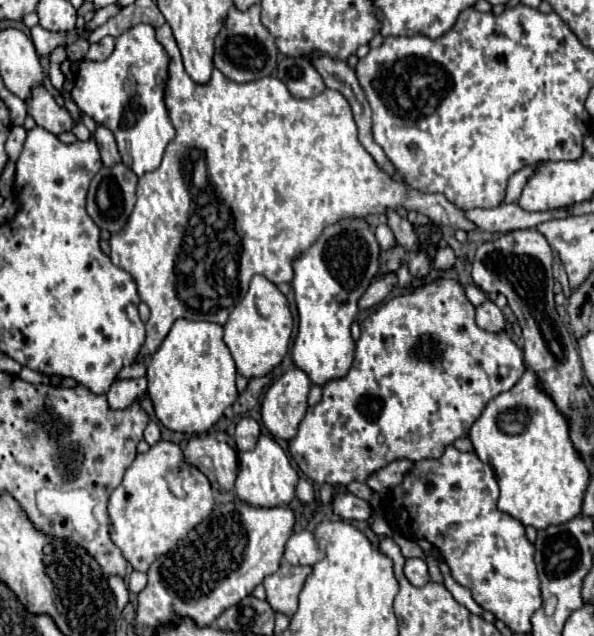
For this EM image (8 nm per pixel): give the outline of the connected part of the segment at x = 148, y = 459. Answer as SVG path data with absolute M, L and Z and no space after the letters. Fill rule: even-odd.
M159 441L147 453L137 455L133 465L125 471L121 485L111 493L109 533L113 543L135 571L147 571L149 565L177 545L193 527L197 527L211 511L215 499L209 481L201 479L201 471L185 461L183 447L173 441ZM167 473L179 473L185 497L175 497L165 479Z

